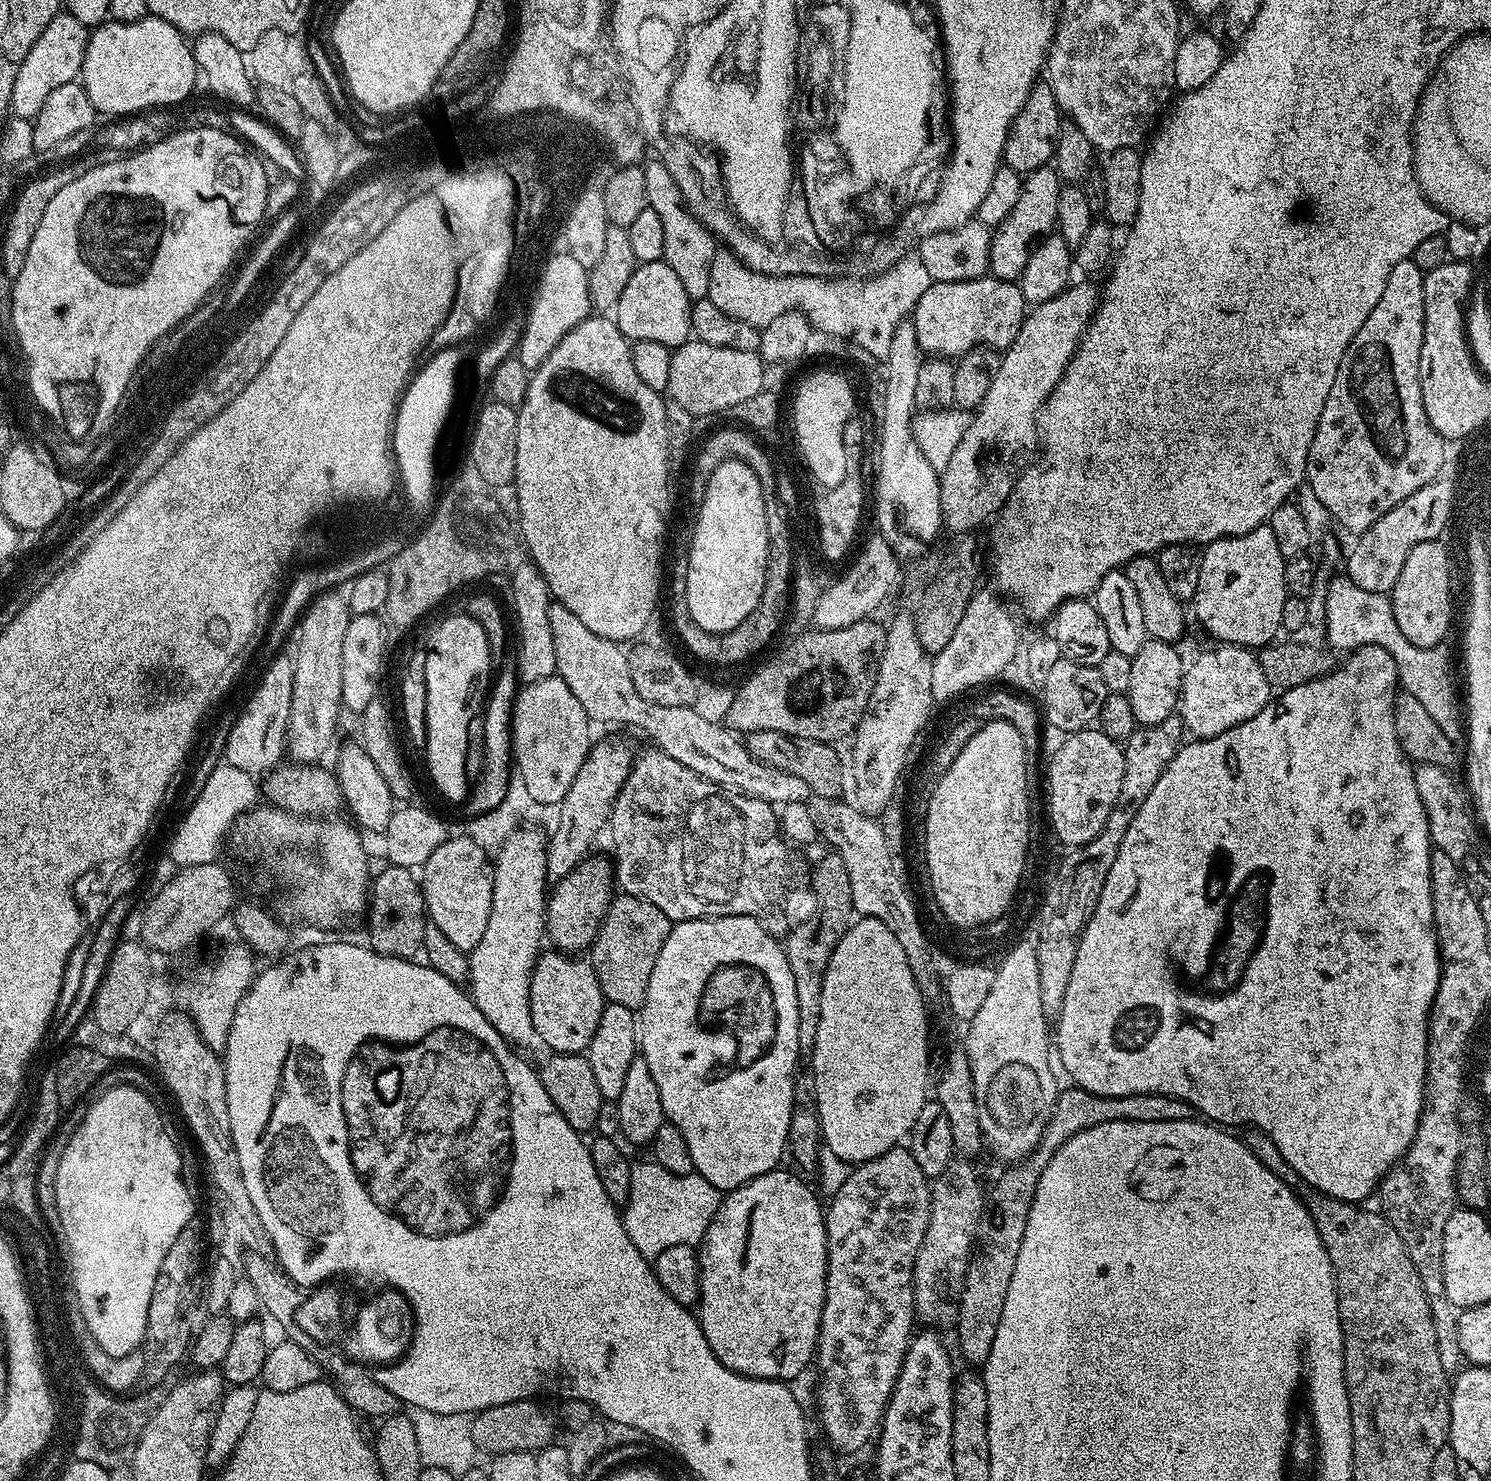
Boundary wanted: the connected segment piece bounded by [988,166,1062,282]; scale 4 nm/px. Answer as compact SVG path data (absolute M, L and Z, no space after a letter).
M1052 166L1039 168L1023 177L1014 210L1010 210L1008 217L992 232L988 259L988 272L991 275L997 276L999 280L1019 281L1034 245L1057 227L1056 215L1061 187L1060 176Z

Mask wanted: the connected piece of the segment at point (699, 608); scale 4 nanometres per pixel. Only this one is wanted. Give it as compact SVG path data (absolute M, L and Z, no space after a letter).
M727 459L718 464L709 476L705 494L699 501L696 525L692 528L692 545L686 557L688 604L690 618L702 629L712 633L730 632L756 609L763 596L767 579L768 546L766 506L758 475L745 461Z

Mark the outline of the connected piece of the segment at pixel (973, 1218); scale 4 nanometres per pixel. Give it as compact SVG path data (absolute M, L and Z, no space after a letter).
M954 1158L943 1174L931 1183L931 1214L923 1234L922 1246L915 1256L915 1319L928 1328L948 1327L955 1321L964 1278L971 1263L976 1232L986 1207L976 1165L969 1159Z

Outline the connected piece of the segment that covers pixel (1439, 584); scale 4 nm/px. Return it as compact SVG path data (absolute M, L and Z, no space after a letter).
M1443 539L1422 542L1410 550L1405 565L1402 566L1401 576L1390 591L1392 609L1400 622L1400 627L1418 646L1434 648L1445 643L1444 635L1452 624L1452 564L1448 561L1448 548Z

